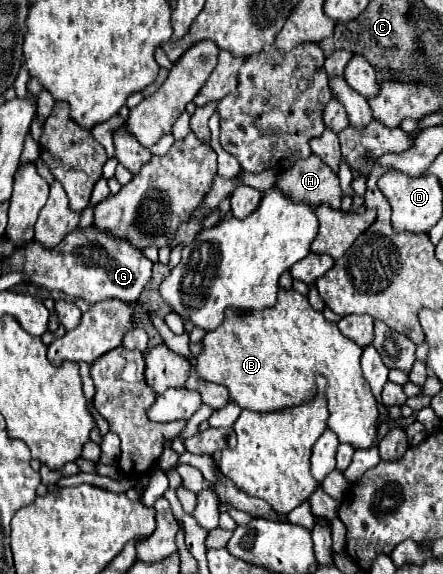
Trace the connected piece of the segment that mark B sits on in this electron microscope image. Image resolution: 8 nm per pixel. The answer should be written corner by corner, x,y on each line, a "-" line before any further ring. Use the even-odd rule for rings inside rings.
279,289
277,303
271,309
243,315
227,311
223,323
205,335
203,345
201,355
195,359
197,375
225,385
229,399
241,409
269,413
299,407
317,395
315,377
323,375
327,379
327,429
339,437
339,443
349,443
355,451
379,443
377,401
359,365
363,349
341,335
337,325
327,321
323,313
313,311
305,295

